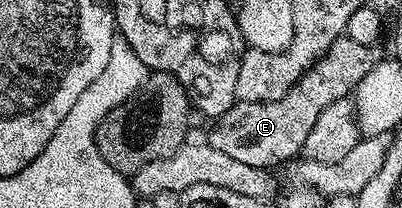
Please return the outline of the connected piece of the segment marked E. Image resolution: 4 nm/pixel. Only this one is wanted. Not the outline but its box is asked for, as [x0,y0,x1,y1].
[207,37,379,169]

